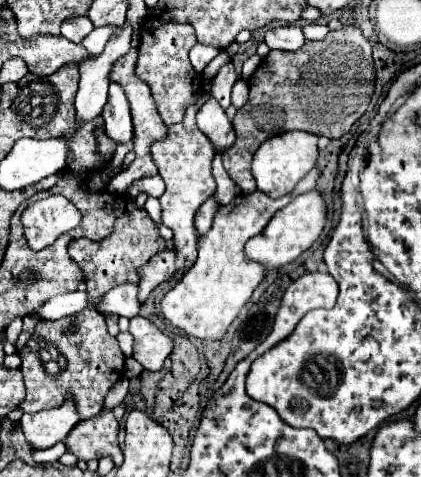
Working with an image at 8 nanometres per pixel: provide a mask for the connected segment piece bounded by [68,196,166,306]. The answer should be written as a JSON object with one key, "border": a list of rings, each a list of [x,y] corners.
{"border":[[[118,196],[114,202],[116,212],[116,224],[110,236],[106,236],[100,242],[92,240],[72,240],[72,246],[68,246],[70,258],[82,268],[84,282],[88,286],[88,304],[98,304],[108,290],[112,290],[118,284],[138,284],[138,268],[144,266],[156,252],[162,252],[166,248],[166,240],[160,236],[156,224],[148,216],[144,208],[138,208],[134,198]]]}

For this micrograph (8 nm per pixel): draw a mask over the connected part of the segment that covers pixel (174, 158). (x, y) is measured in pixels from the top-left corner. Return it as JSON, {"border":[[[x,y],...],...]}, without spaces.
{"border":[[[178,124],[168,128],[164,140],[154,142],[150,148],[152,160],[156,162],[160,176],[166,182],[166,192],[160,198],[162,204],[162,222],[174,232],[174,248],[180,262],[190,268],[196,262],[196,228],[194,228],[194,214],[202,202],[206,202],[214,190],[216,182],[212,178],[212,160],[214,160],[214,146],[206,136],[178,136]]]}

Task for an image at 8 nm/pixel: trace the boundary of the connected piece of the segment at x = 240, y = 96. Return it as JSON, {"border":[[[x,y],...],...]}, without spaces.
{"border":[[[238,80],[232,90],[232,104],[236,108],[240,108],[242,104],[246,104],[246,100],[248,100],[248,84],[246,84],[246,80]]]}

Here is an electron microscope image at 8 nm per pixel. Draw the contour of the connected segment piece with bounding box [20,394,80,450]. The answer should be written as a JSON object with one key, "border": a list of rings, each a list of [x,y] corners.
{"border":[[[66,394],[60,408],[42,410],[36,414],[24,414],[20,424],[26,440],[34,448],[52,448],[56,442],[62,442],[68,432],[80,422],[80,414],[74,406],[74,396]]]}

